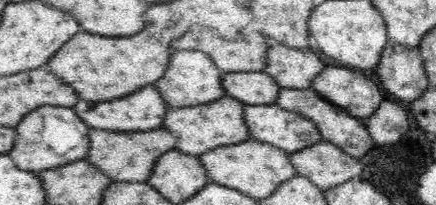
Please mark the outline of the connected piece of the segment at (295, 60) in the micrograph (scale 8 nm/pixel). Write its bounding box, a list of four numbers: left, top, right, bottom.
[263,42,326,89]

